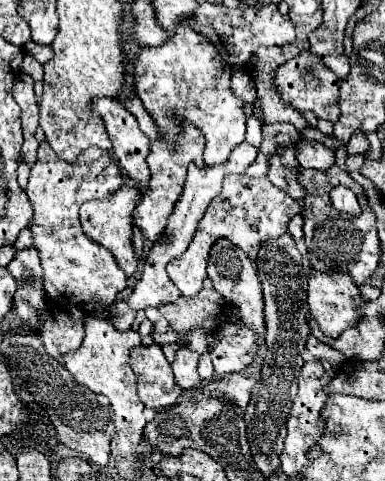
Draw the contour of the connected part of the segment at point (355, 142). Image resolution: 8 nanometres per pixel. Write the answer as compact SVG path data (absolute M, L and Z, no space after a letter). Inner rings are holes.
M357 130L357 132L349 138L349 142L345 144L345 148L347 148L347 154L349 154L349 156L353 156L353 154L365 154L365 152L369 150L367 134L365 134L363 130Z

